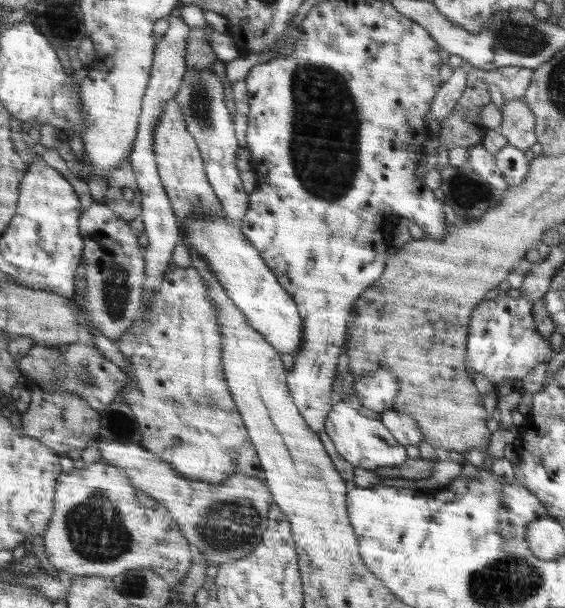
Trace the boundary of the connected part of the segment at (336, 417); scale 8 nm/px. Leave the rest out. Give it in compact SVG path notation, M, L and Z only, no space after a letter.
M348 402L335 404L334 410L326 419L327 436L334 442L337 452L353 467L363 468L375 472L377 468L398 467L403 465L408 456L405 447L395 440L380 420L362 416Z

